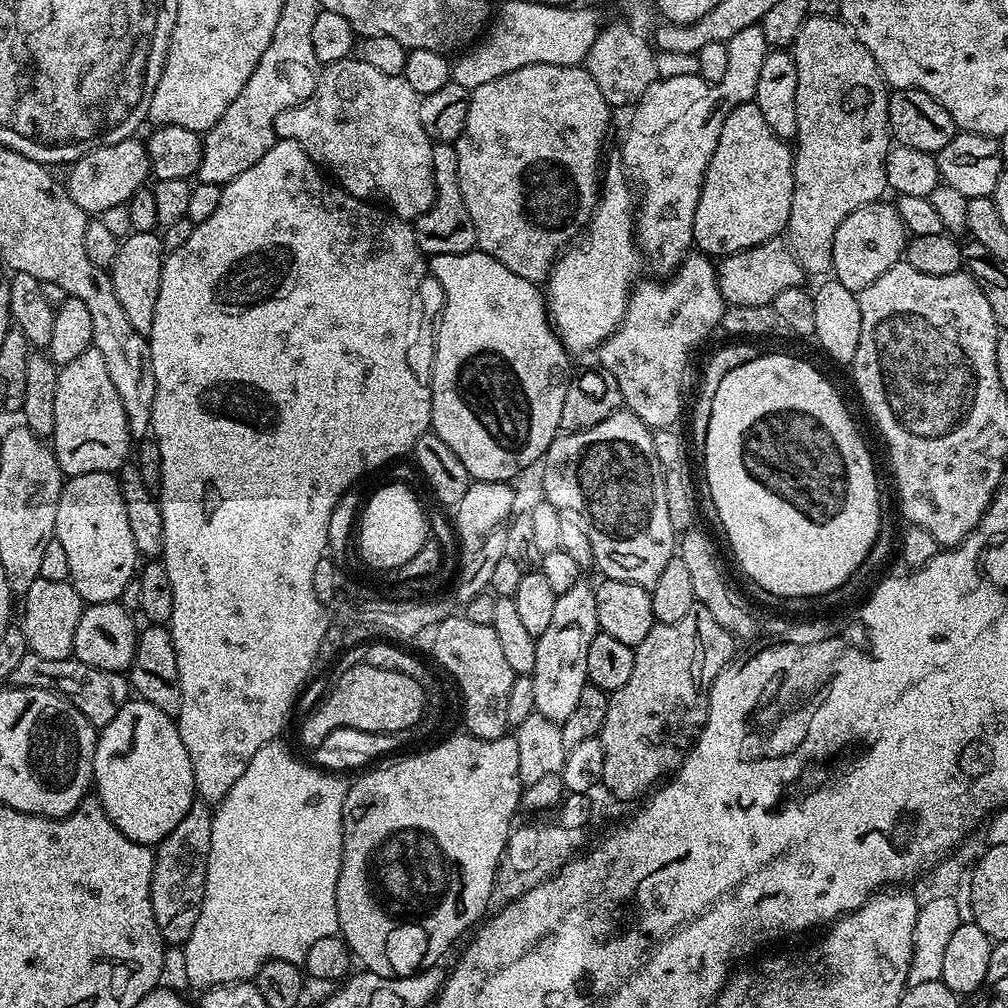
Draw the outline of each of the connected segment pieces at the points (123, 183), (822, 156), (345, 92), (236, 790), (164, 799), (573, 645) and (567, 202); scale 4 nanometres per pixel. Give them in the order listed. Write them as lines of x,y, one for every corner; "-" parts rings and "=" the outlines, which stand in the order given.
129,138
110,146
95,148
82,158
73,160
67,169
66,187
70,198
78,202
83,212
99,214
110,210
110,206
127,204
139,188
149,183
151,171
147,143
140,138
=
809,15
798,30
790,51
798,66
798,130
792,158
794,202
790,202
786,243
809,277
823,277
832,270
834,234
838,234
838,226
842,226
844,219
854,214
854,210
877,203
888,188
884,163
890,147
890,92
870,50
862,46
859,38
839,18
=
349,58
347,60
339,60
333,64
323,65
322,71
311,89
307,100
300,104
295,104
292,108
282,110
282,114
278,114
276,119
276,134
279,139
293,140
298,142
298,146
302,146
302,150
306,150
306,154
315,164
320,165
321,169
341,188
345,188
349,194
359,200
375,202
377,205
383,206
385,209
391,210
400,219
409,222
415,222
422,214
426,214
426,210
430,210
430,206
436,197
436,183
434,182
434,154
432,153
432,145
434,143
426,130
422,130
422,122
418,118
419,99
414,90
410,90
410,82
406,82
403,76
395,76
394,74
382,74
382,70
374,70
374,66
366,66
366,62
=
273,742
262,746
254,758
250,758
250,766
242,773
242,778
234,782
230,794
221,800
212,817
212,833
210,834
210,854
206,870
206,890
202,898
202,906
198,914
198,922
194,922
194,930
190,938
182,945
184,952
184,976
199,990
207,990
218,984
239,984
255,977
258,969
267,960
285,960
291,964
303,965
306,954
314,942
322,938
337,935
340,930
338,922
338,874
342,870
342,806
346,802
346,794
350,787
343,775
329,774
311,763
303,764
286,745
=
129,698
118,710
108,725
99,729
92,763
92,779
94,781
95,799
106,810
110,822
139,844
155,846
186,818
197,799
194,770
190,762
190,754
186,754
186,746
182,746
182,738
177,721
173,717
162,714
158,706
150,706
150,702
139,698
=
577,582
556,598
554,615
546,630
536,637
536,653
534,654
534,706
542,718
550,718
563,722
570,718
574,706
578,706
578,697
588,684
586,670
586,654
590,654
590,642
594,642
598,626
598,606
596,590
590,583
=
535,64
522,66
522,70
514,70
510,74
502,74
502,78
494,78
494,82
486,82
486,86
471,89
468,97
470,110
466,110
466,126
462,134
454,141
458,154
458,182
462,190
462,202
466,202
466,210
470,210
470,222
474,222
476,231
476,248
490,254
506,270
514,270
518,278
526,278
532,284
540,286
547,281
552,266
560,259
562,253
587,229
596,208
598,193
602,187
602,167
600,168
600,151
604,148
604,139
608,136
609,104
602,96
594,78
584,66
550,66

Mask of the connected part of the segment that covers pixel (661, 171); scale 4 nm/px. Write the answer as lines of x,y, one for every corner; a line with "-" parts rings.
759,24
754,26
746,26
746,30
734,34
734,38
730,38
727,42
728,53
730,54
730,63
726,70
726,75
722,77
722,82
710,84
699,76
683,76
682,78
660,78
649,86
643,96
635,102
631,109
632,121
628,124
628,129
624,132
624,145
620,148
620,156
628,163
627,171
634,177
635,183
640,183
638,192
638,207
634,213
634,231
636,234
636,247
640,249
641,257
646,258
646,264
653,268
655,275
660,278
667,278
684,263
685,256
689,255
690,249
693,247
692,231
694,230
694,210
698,210
698,198
702,190
702,182
706,178
706,170
710,166
710,158
714,158
714,146
718,146
718,134
722,130
722,122
726,122
726,114
730,114
730,110
737,108
739,104
751,104
756,99
756,91
758,90
758,74
762,71
762,62
766,62
770,45
766,42
766,34
761,30

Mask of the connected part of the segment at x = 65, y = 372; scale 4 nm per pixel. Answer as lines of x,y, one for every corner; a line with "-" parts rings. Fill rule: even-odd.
96,348
86,349
82,354
78,354
78,358
74,358
74,362
63,365
58,371
58,390
54,390
54,430
50,443
65,477
91,472
116,474
129,463
134,438
130,434
126,410
122,408
122,398
118,398
118,390
114,390
114,382
106,370
106,361

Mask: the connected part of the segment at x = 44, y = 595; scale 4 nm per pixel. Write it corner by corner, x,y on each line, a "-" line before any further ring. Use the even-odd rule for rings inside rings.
38,577
30,582
30,590
22,593
24,613
18,616
18,626
24,631
28,650
41,658
66,659
72,656
74,646
74,630
78,630
78,618
82,618
85,610
84,599
74,590
68,580
50,582

